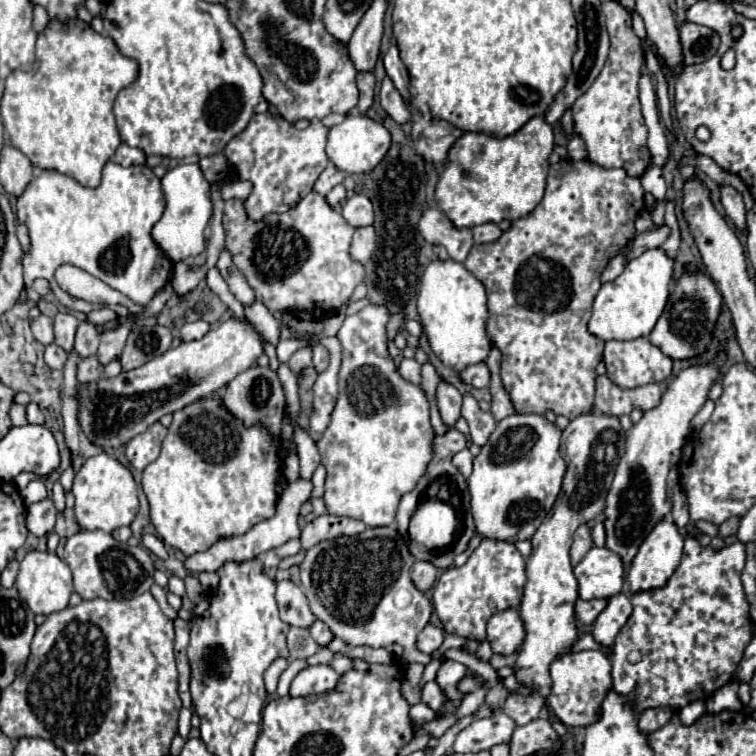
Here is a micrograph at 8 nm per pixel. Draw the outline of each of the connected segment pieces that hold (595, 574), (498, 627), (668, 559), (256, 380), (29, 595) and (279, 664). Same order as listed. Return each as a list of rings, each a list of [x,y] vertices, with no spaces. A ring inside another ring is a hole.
[[[592,547],[574,567],[580,599],[608,599],[622,591],[624,567],[622,559],[606,547]]]
[[[506,609],[490,617],[488,641],[494,653],[500,653],[500,655],[516,653],[522,647],[524,637],[526,637],[526,629],[518,609]]]
[[[662,519],[660,523],[656,523],[656,527],[642,541],[636,557],[632,559],[632,567],[626,577],[628,585],[630,585],[630,593],[646,591],[650,587],[662,587],[662,583],[666,583],[666,579],[676,571],[676,567],[682,559],[682,547],[684,547],[684,535],[672,521]]]
[[[252,365],[250,369],[238,373],[226,385],[226,391],[222,395],[222,405],[228,409],[228,413],[240,419],[244,427],[262,425],[272,437],[280,437],[280,425],[284,419],[284,391],[278,375],[270,367]]]
[[[30,551],[20,563],[20,571],[16,577],[16,589],[34,613],[50,615],[50,613],[62,611],[68,605],[68,599],[74,591],[72,589],[72,573],[70,573],[68,565],[62,559],[58,559],[56,553]]]
[[[276,659],[264,673],[264,681],[266,681],[266,691],[268,693],[274,693],[276,691],[276,685],[278,685],[278,679],[282,675],[282,671],[288,667],[288,659]]]

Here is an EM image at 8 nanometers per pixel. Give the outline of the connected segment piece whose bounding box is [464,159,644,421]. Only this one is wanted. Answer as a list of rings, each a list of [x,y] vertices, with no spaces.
[[[562,159],[556,165],[550,165],[550,175],[548,175],[548,185],[546,185],[546,193],[544,199],[538,203],[538,207],[534,211],[530,211],[526,217],[512,221],[512,227],[506,229],[502,233],[502,237],[494,243],[482,243],[482,245],[474,245],[468,259],[464,261],[464,265],[474,273],[476,279],[482,281],[482,285],[486,287],[488,293],[488,311],[490,311],[490,319],[488,319],[488,337],[492,343],[498,343],[498,349],[502,351],[502,369],[500,369],[500,381],[514,405],[514,413],[522,415],[522,413],[536,413],[536,415],[544,415],[546,411],[554,411],[556,415],[564,415],[570,421],[576,419],[578,415],[586,415],[590,413],[592,405],[594,405],[594,379],[596,379],[596,365],[602,361],[602,347],[604,341],[594,337],[592,333],[588,333],[586,325],[590,319],[590,309],[592,309],[592,301],[594,295],[600,289],[600,271],[602,267],[608,263],[610,255],[614,255],[620,247],[626,245],[628,239],[634,237],[636,229],[634,229],[634,219],[638,217],[638,211],[644,211],[644,189],[640,185],[638,177],[630,177],[624,169],[604,169],[596,163],[590,161],[572,161],[572,159]]]

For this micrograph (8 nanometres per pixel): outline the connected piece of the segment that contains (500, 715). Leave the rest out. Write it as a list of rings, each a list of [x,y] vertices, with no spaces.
[[[494,711],[494,715],[472,721],[466,729],[462,729],[452,749],[458,753],[486,751],[490,749],[490,743],[508,743],[514,727],[516,723],[504,711]]]

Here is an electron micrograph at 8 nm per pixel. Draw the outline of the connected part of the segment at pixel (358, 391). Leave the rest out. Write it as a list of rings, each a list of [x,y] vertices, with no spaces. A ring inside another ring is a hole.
[[[368,305],[356,315],[344,319],[338,339],[342,343],[342,365],[338,375],[338,401],[330,415],[330,425],[326,427],[318,449],[322,455],[322,465],[326,467],[324,485],[324,505],[332,515],[346,515],[364,521],[368,527],[392,525],[396,517],[398,503],[404,493],[410,493],[416,483],[426,473],[428,463],[434,455],[434,429],[430,425],[430,403],[420,385],[406,381],[392,357],[388,355],[386,325],[390,321],[390,311],[386,305]]]

